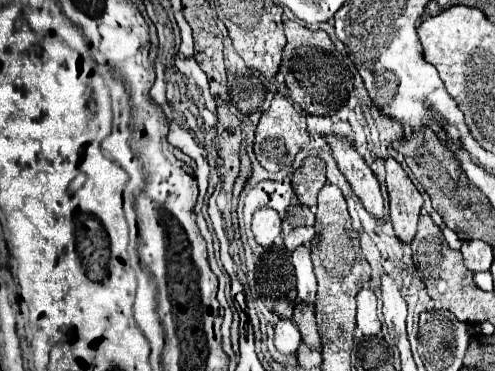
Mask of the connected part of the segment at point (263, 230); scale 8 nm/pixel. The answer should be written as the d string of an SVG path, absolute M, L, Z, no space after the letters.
M258 208L252 216L252 232L256 236L256 242L264 248L272 246L274 240L282 234L282 228L280 228L282 220L278 216L276 210L272 208Z

